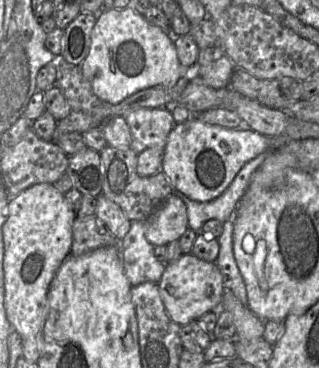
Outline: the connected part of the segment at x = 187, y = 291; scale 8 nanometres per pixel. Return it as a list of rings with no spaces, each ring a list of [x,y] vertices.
[[[183,254],[177,261],[166,264],[157,285],[169,317],[180,326],[197,320],[209,311],[217,312],[216,307],[224,292],[223,277],[215,262],[207,262],[192,254]]]

